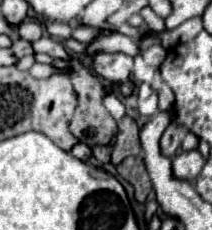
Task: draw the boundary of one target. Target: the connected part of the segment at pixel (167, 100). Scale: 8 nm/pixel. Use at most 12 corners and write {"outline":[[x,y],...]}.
{"outline":[[159,71],[151,85],[158,93],[158,110],[170,110],[175,103],[171,88]]}

